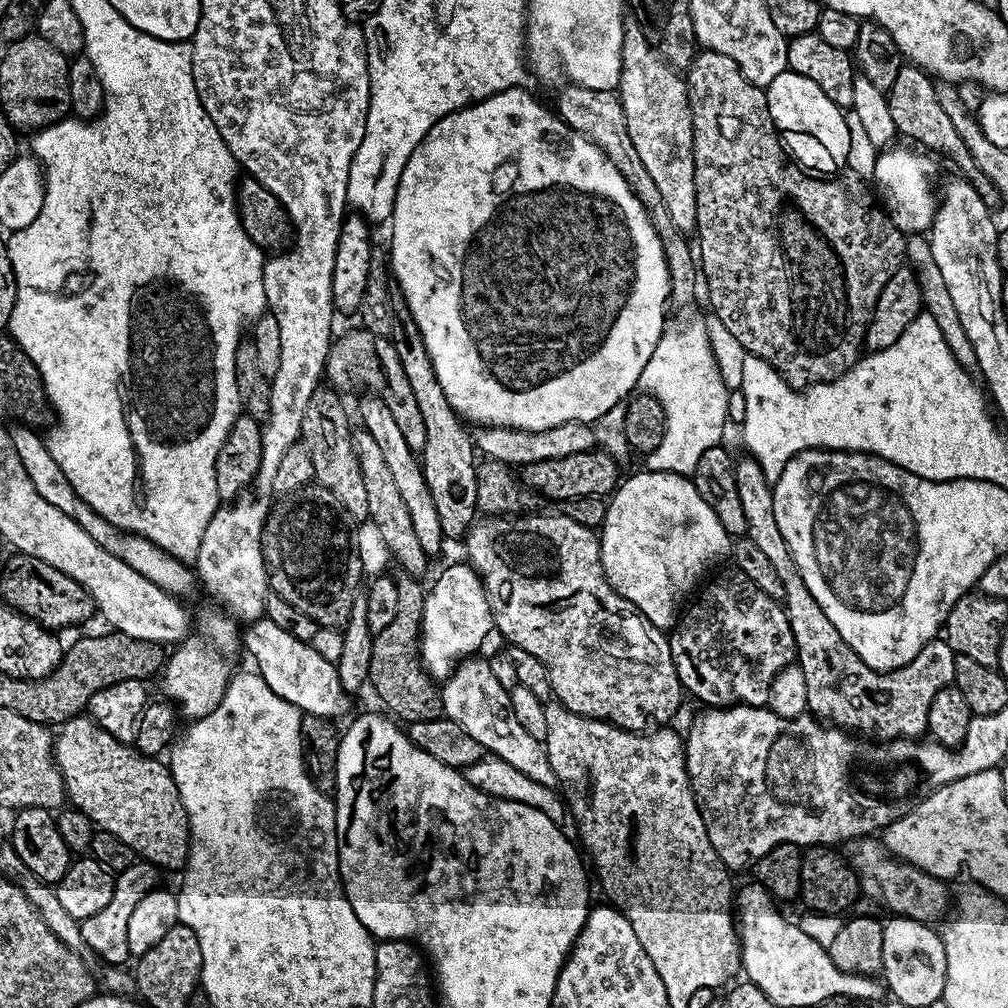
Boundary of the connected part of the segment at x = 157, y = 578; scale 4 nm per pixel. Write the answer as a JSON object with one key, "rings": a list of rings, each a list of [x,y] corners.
{"rings":[[[13,427],[11,429],[14,450],[18,450],[18,458],[22,458],[22,467],[25,468],[26,474],[30,474],[30,482],[34,482],[34,490],[38,490],[38,494],[42,494],[42,498],[46,498],[46,502],[50,502],[50,506],[55,506],[58,510],[62,510],[62,514],[74,518],[74,522],[78,522],[78,526],[82,526],[82,530],[86,530],[86,534],[90,534],[90,538],[94,538],[94,542],[98,542],[98,546],[102,546],[102,550],[110,550],[110,554],[114,554],[114,558],[122,558],[122,562],[126,562],[126,566],[130,566],[130,570],[138,570],[138,574],[142,574],[142,578],[150,578],[150,582],[154,582],[154,586],[158,586],[162,591],[177,598],[185,598],[184,596],[191,594],[192,587],[197,587],[198,577],[185,561],[173,556],[165,548],[159,548],[148,537],[141,536],[132,530],[124,532],[128,530],[112,524],[106,517],[98,515],[76,493],[74,486],[70,486],[70,478],[66,478],[62,466],[58,466],[58,462],[54,462],[54,454],[50,454],[45,437],[39,436],[36,433],[39,431],[35,427],[16,427],[20,428]]]}

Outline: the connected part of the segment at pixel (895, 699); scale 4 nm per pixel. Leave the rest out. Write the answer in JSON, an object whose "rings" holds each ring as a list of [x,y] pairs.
{"rings":[[[743,459],[736,460],[736,481],[738,482],[738,498],[742,501],[742,510],[746,510],[747,535],[768,555],[774,570],[778,570],[778,578],[784,587],[782,603],[785,612],[788,613],[790,630],[794,634],[796,660],[802,674],[806,674],[808,712],[829,725],[851,730],[853,733],[865,732],[868,738],[875,738],[880,742],[899,741],[900,736],[904,736],[903,738],[923,737],[928,730],[930,702],[934,702],[934,694],[938,694],[938,690],[955,685],[956,652],[949,646],[947,640],[937,638],[926,646],[922,646],[920,653],[909,664],[896,668],[892,672],[879,672],[866,666],[866,662],[862,662],[862,658],[858,658],[858,654],[854,654],[851,646],[844,641],[842,634],[838,634],[838,630],[834,630],[834,622],[830,622],[830,618],[826,618],[822,606],[818,606],[818,602],[814,602],[814,594],[810,594],[810,590],[806,590],[806,582],[802,582],[802,574],[790,554],[790,546],[786,546],[786,538],[782,538],[782,530],[778,530],[778,521],[774,518],[772,484],[766,478],[766,474],[762,474],[762,466],[757,460]]]}

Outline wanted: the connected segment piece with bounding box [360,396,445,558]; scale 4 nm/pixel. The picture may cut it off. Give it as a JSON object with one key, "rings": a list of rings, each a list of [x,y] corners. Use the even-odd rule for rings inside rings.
{"rings":[[[369,396],[360,404],[360,414],[362,416],[361,424],[364,430],[371,434],[374,442],[381,448],[381,453],[385,457],[386,466],[390,469],[390,474],[393,475],[395,489],[402,497],[402,502],[406,505],[406,510],[409,511],[410,522],[413,523],[414,534],[418,537],[418,542],[422,545],[422,550],[430,558],[441,550],[444,545],[444,534],[440,528],[440,519],[436,511],[436,506],[432,499],[432,494],[425,484],[421,461],[419,457],[412,453],[406,445],[406,438],[402,438],[402,430],[394,423],[394,418],[390,415],[390,410],[379,397]]]}

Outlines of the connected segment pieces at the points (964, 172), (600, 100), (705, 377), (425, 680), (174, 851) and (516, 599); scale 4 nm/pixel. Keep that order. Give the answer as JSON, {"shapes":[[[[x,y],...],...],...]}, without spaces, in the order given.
{"shapes":[[[[905,63],[904,68],[898,72],[898,79],[894,86],[886,95],[888,105],[890,106],[890,118],[894,118],[894,126],[901,137],[903,135],[913,145],[927,150],[929,153],[937,154],[941,152],[944,156],[949,156],[956,163],[956,168],[961,177],[978,190],[982,202],[986,202],[989,210],[996,210],[1001,207],[1002,201],[994,183],[978,168],[974,158],[971,157],[970,151],[962,142],[961,135],[954,130],[954,125],[950,122],[950,117],[942,110],[941,103],[938,102],[938,95],[935,93],[936,85],[933,77],[930,76],[923,68],[917,68],[915,64]]],[[[569,83],[568,88],[560,92],[554,103],[555,111],[561,120],[566,121],[578,134],[588,137],[592,143],[602,149],[618,166],[618,170],[626,182],[634,190],[636,197],[644,203],[648,216],[652,220],[654,230],[662,242],[662,250],[666,254],[666,266],[670,274],[672,290],[670,300],[676,306],[688,306],[692,295],[696,292],[696,276],[698,280],[698,260],[694,248],[688,245],[689,237],[679,232],[662,202],[662,194],[658,194],[658,186],[654,186],[654,178],[650,178],[646,166],[642,166],[642,158],[638,158],[638,150],[634,150],[634,141],[630,138],[630,130],[626,127],[626,114],[622,110],[619,95],[613,90],[590,90],[581,84]]],[[[692,310],[677,311],[680,313],[665,323],[658,346],[654,346],[654,354],[650,354],[650,362],[642,370],[638,388],[658,398],[666,414],[666,434],[657,450],[645,455],[645,467],[649,471],[691,476],[696,472],[698,458],[723,441],[724,424],[729,423],[730,385],[720,373],[707,322],[698,313],[688,311]]],[[[403,570],[397,573],[394,579],[398,590],[398,612],[390,626],[374,636],[368,684],[376,691],[377,698],[389,708],[387,711],[397,721],[413,724],[438,720],[444,716],[440,688],[437,681],[428,675],[428,669],[424,667],[420,655],[420,638],[424,623],[422,610],[426,588],[425,585],[420,585],[421,581],[410,573]]],[[[87,714],[66,721],[59,732],[54,740],[54,755],[56,765],[64,775],[66,796],[71,807],[85,812],[99,831],[122,838],[122,842],[126,842],[126,846],[130,846],[133,853],[147,863],[155,864],[161,869],[183,869],[188,862],[190,829],[188,815],[182,806],[182,798],[178,794],[178,786],[169,765],[165,761],[163,764],[163,759],[143,756],[132,744],[124,744],[114,738]]],[[[521,514],[519,516],[488,516],[487,518],[480,518],[475,521],[468,529],[466,535],[466,543],[468,542],[468,556],[466,556],[467,563],[471,564],[484,582],[484,592],[488,595],[488,605],[492,607],[492,623],[495,631],[501,632],[509,641],[507,642],[511,647],[521,648],[522,650],[530,650],[530,654],[534,654],[534,658],[538,658],[542,662],[542,666],[548,668],[548,681],[552,687],[552,695],[559,703],[564,704],[574,714],[579,716],[591,716],[593,718],[603,718],[608,721],[609,724],[615,724],[617,728],[624,728],[627,732],[647,732],[653,726],[664,726],[669,723],[668,719],[675,714],[680,708],[680,696],[682,697],[682,685],[678,674],[676,673],[676,667],[672,661],[672,651],[668,645],[669,637],[665,635],[661,629],[656,628],[653,624],[646,619],[639,612],[636,607],[630,603],[626,598],[622,598],[616,591],[610,586],[610,582],[606,578],[604,573],[604,567],[600,561],[600,537],[593,529],[582,526],[578,522],[574,522],[574,518],[569,516],[561,516],[559,514],[553,514],[553,516],[527,516],[527,514]]]]}

